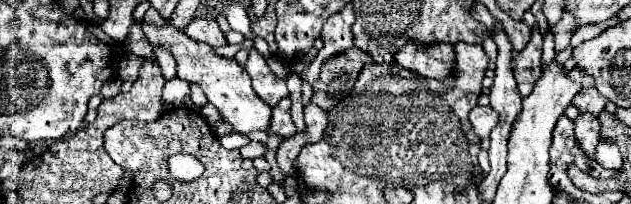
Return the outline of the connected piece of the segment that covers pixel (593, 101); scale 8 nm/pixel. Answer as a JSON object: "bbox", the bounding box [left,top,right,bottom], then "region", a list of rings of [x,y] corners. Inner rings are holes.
{"bbox":[568,68,608,116],"region":[[[578,68],[570,70],[568,76],[570,76],[574,82],[580,82],[580,86],[582,86],[580,94],[574,96],[572,104],[574,104],[580,112],[590,112],[592,116],[598,116],[598,114],[604,110],[604,106],[606,106],[608,100],[598,94],[598,90],[594,88],[594,80],[590,80],[590,76],[586,76],[584,72],[578,72]]]}

